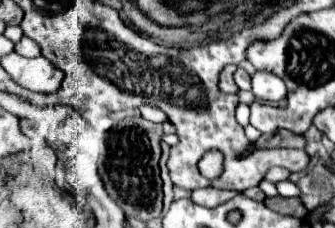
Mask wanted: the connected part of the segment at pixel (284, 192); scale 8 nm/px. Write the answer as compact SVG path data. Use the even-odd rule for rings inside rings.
M282 180L282 182L276 182L276 188L278 188L278 194L280 196L300 196L300 190L294 182L290 180Z

